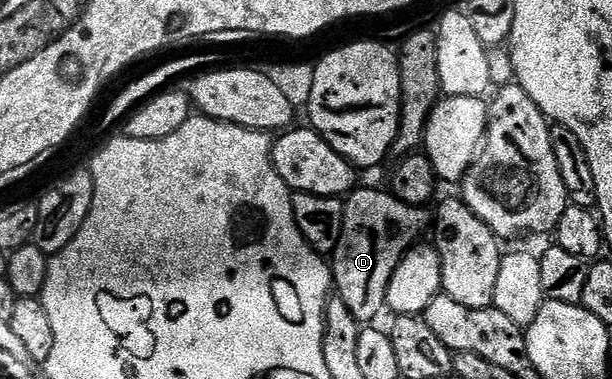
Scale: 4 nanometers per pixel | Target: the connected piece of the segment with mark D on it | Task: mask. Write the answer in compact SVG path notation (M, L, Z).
M358 186L349 193L345 200L343 234L339 238L339 246L331 254L331 271L336 299L347 306L351 318L357 320L358 325L372 325L376 321L373 319L386 311L387 286L405 253L418 243L417 235L425 228L425 211L424 207L416 204L403 203L389 190L380 192L377 188Z

